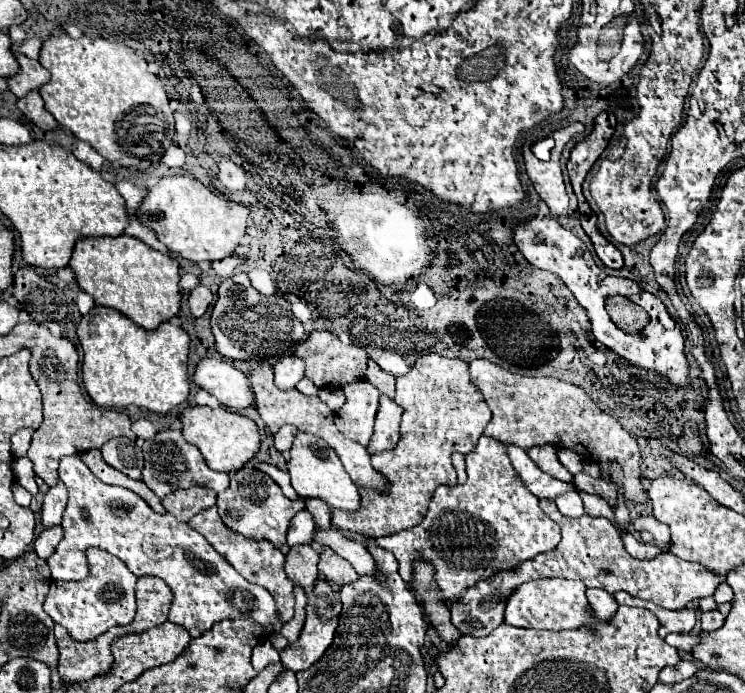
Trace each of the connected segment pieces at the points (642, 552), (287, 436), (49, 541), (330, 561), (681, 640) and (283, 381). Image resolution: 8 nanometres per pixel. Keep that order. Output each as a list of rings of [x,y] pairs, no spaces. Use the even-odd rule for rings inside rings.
[[[622,536],[622,542],[624,542],[626,550],[630,552],[630,556],[640,558],[640,560],[650,560],[650,558],[666,552],[666,548],[658,548],[658,546],[652,546],[652,544],[644,544],[644,542],[636,540],[634,536]]]
[[[282,426],[282,428],[278,430],[278,434],[274,436],[274,446],[276,446],[276,450],[280,450],[280,452],[290,450],[296,432],[298,432],[298,430],[296,430],[294,426]]]
[[[62,526],[48,528],[48,530],[44,530],[44,532],[36,538],[34,550],[36,550],[36,554],[38,554],[42,560],[48,560],[48,556],[54,554],[56,546],[60,544],[60,540],[62,540]]]
[[[324,548],[322,554],[320,554],[320,564],[318,564],[318,570],[320,574],[328,580],[328,582],[336,582],[338,586],[344,586],[344,584],[350,584],[350,582],[356,582],[358,580],[358,574],[354,572],[354,568],[342,560],[334,550],[330,548]]]
[[[668,634],[666,642],[674,644],[678,650],[692,650],[694,644],[698,642],[698,636],[692,636],[692,634]]]
[[[286,356],[274,364],[274,380],[282,390],[292,390],[304,378],[304,364],[298,356]]]

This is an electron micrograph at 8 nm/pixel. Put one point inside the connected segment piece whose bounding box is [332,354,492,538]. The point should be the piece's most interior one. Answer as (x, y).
(443, 411)

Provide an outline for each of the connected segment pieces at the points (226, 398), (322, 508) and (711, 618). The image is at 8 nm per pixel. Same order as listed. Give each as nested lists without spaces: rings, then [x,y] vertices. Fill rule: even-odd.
[[[204,358],[198,362],[194,382],[216,396],[222,406],[242,410],[254,404],[254,392],[248,376],[220,358]]]
[[[306,500],[306,510],[314,516],[314,522],[318,528],[330,528],[330,506],[322,500]]]
[[[712,610],[712,612],[704,612],[700,616],[700,626],[702,626],[702,630],[716,630],[718,626],[724,624],[724,620],[726,620],[724,614],[720,614],[718,610]]]

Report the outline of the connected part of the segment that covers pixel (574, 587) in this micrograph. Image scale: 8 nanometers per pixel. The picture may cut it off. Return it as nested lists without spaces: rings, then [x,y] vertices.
[[[540,578],[522,584],[510,598],[506,606],[506,624],[518,628],[534,628],[534,630],[568,630],[590,626],[588,616],[588,600],[586,586],[578,580],[566,578]]]

